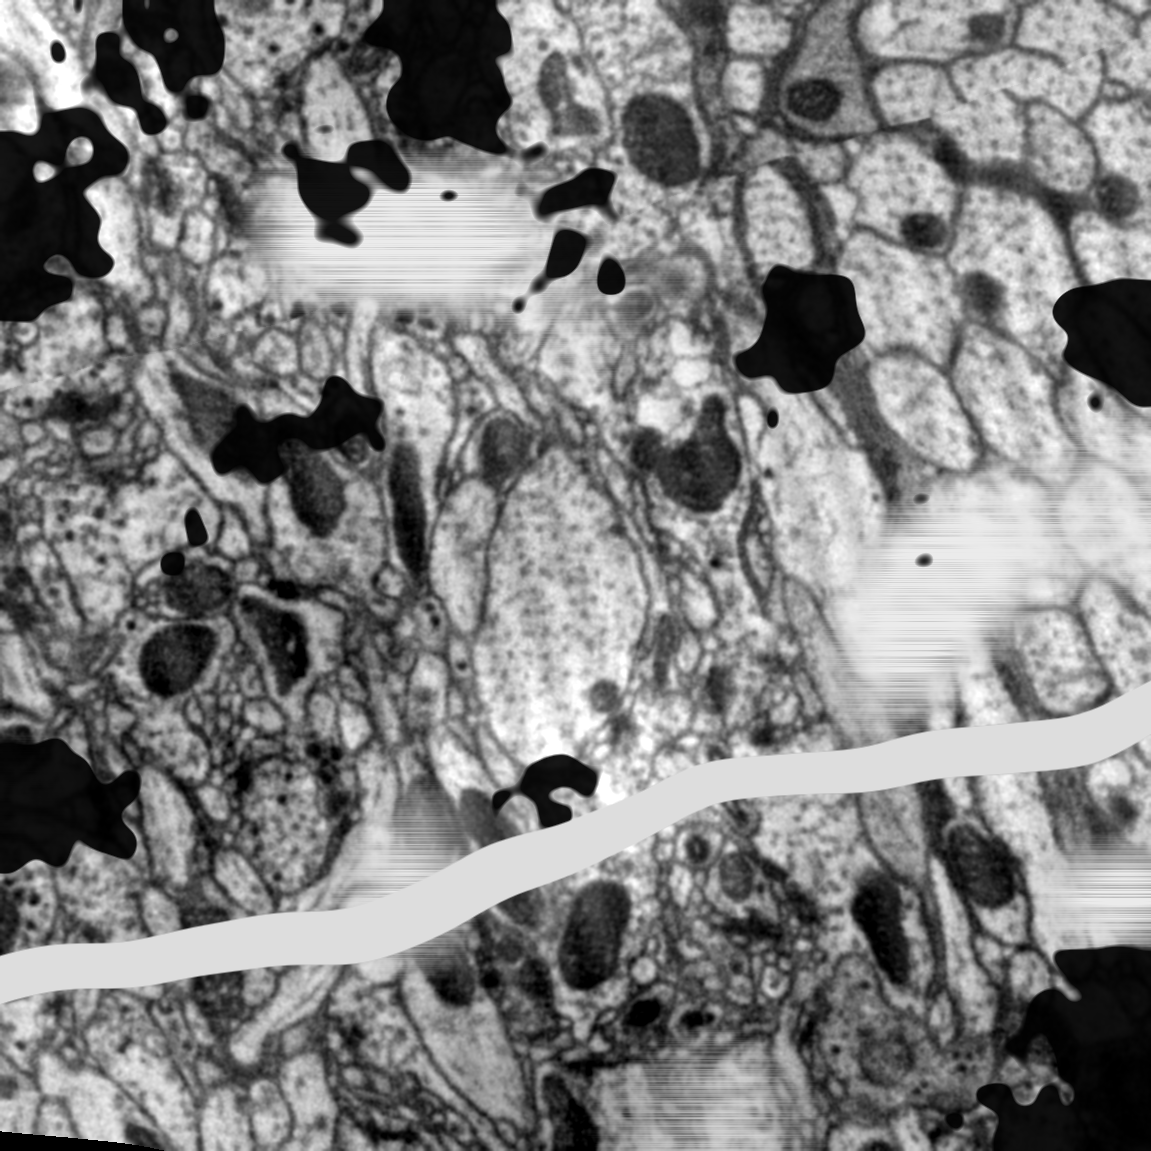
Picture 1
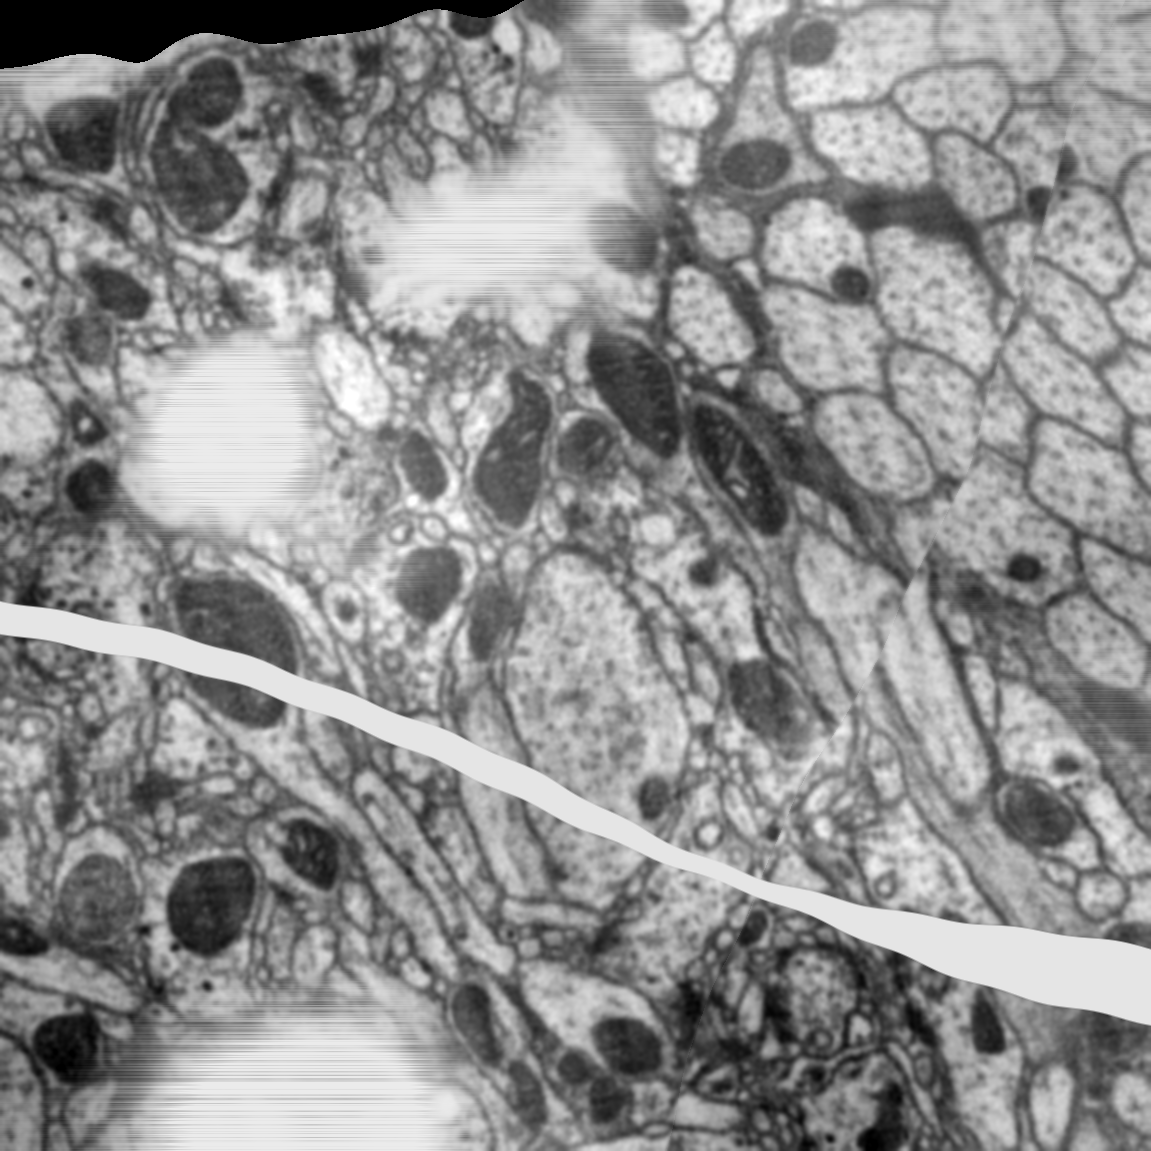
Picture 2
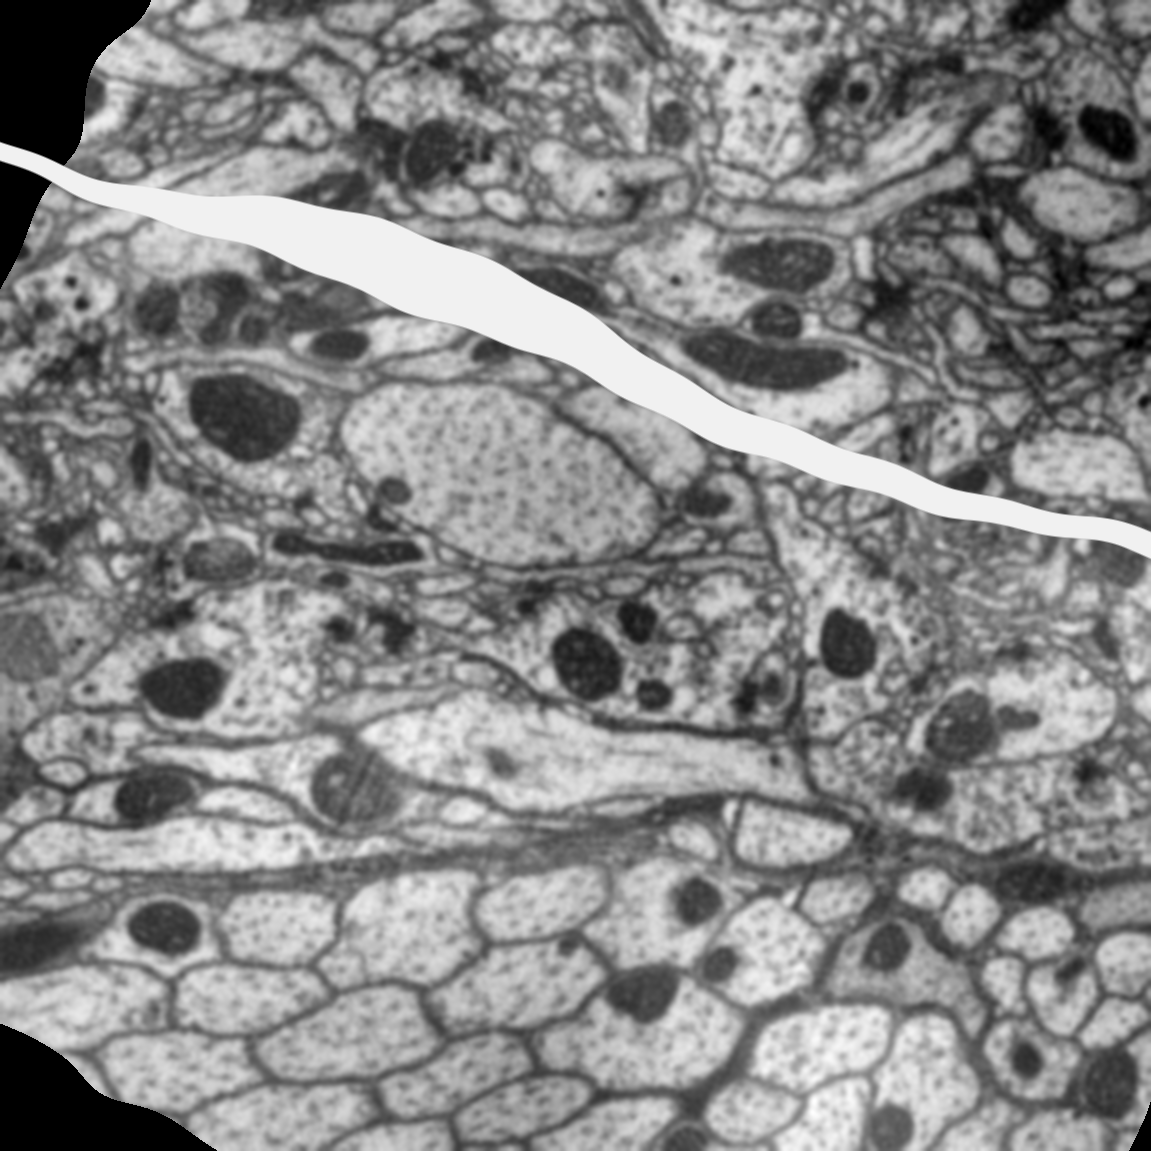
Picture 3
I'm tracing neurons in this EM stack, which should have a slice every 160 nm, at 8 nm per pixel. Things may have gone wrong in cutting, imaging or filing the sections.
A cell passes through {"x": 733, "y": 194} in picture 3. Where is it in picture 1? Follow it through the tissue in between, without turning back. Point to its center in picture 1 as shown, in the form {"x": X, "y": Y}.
{"x": 235, "y": 544}

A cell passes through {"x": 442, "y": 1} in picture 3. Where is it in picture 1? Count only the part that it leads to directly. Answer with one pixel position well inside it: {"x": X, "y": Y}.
{"x": 243, "y": 884}

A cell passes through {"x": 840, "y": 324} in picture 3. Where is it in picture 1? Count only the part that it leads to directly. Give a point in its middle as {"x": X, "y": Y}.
{"x": 317, "y": 356}

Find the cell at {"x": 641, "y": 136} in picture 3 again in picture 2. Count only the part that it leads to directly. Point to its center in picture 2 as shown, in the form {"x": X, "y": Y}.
{"x": 198, "y": 922}

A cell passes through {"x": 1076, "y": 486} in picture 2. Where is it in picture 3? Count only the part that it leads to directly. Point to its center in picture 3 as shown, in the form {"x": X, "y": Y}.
{"x": 367, "y": 1031}

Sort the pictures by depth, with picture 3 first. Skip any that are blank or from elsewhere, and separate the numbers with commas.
3, 1, 2

